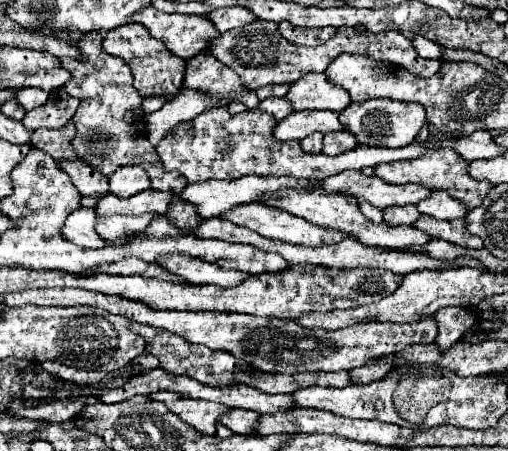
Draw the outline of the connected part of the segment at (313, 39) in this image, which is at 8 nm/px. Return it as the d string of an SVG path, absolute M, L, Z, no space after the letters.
M280 22L278 24L280 34L292 42L292 44L300 44L300 46L320 46L326 40L330 40L334 36L334 28L294 28L292 24Z

